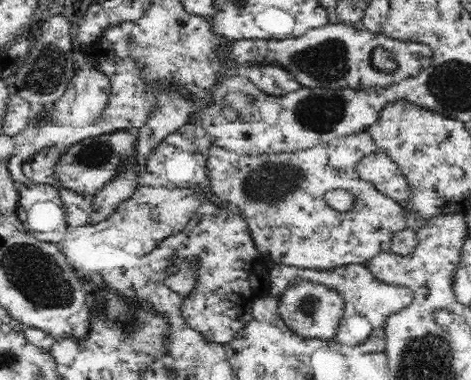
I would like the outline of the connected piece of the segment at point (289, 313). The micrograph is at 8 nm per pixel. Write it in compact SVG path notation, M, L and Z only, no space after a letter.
M330 281L318 285L293 285L279 298L279 312L282 319L294 333L300 336L302 343L306 343L313 338L319 340L335 339L343 309L344 302L340 291L336 290Z

